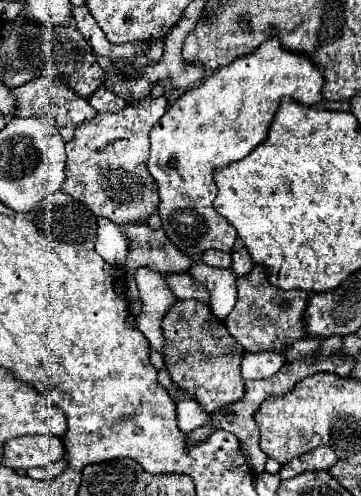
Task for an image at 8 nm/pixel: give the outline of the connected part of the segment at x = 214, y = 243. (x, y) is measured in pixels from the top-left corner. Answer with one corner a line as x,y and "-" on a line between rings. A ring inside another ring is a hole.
274,35
266,39
260,47
256,47
256,51
236,57
234,63
230,63
228,67
218,67
216,73
210,75
200,87
186,91
176,103
168,107
168,111
162,115
162,119
154,125
150,133
152,147
148,157
148,171
152,173
158,185
158,213
162,217
162,229
180,251
184,251
186,255
198,255
206,249
232,251
236,241
236,229
214,209
214,199
218,193
216,183
212,179
214,169
244,159
256,145
262,143
262,139
266,139
268,127
280,107
282,97
288,95
304,105
320,103
322,83
324,73
320,65
310,61
310,57
306,57
304,53
284,49
280,39
-
184,211
196,211
196,215
202,219
184,219

